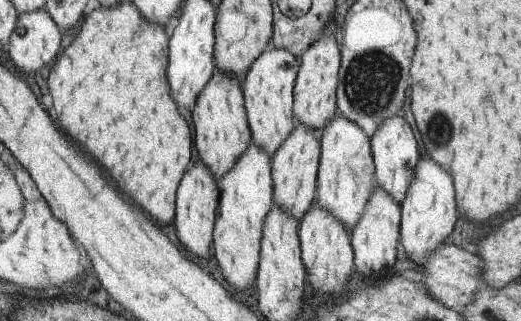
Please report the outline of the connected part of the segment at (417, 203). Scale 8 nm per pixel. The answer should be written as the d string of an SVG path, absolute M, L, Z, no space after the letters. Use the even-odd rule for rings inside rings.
M420 158L415 178L411 181L407 196L400 207L402 214L400 218L401 244L409 260L421 265L438 248L445 245L445 238L451 236L459 217L451 176L433 160Z

